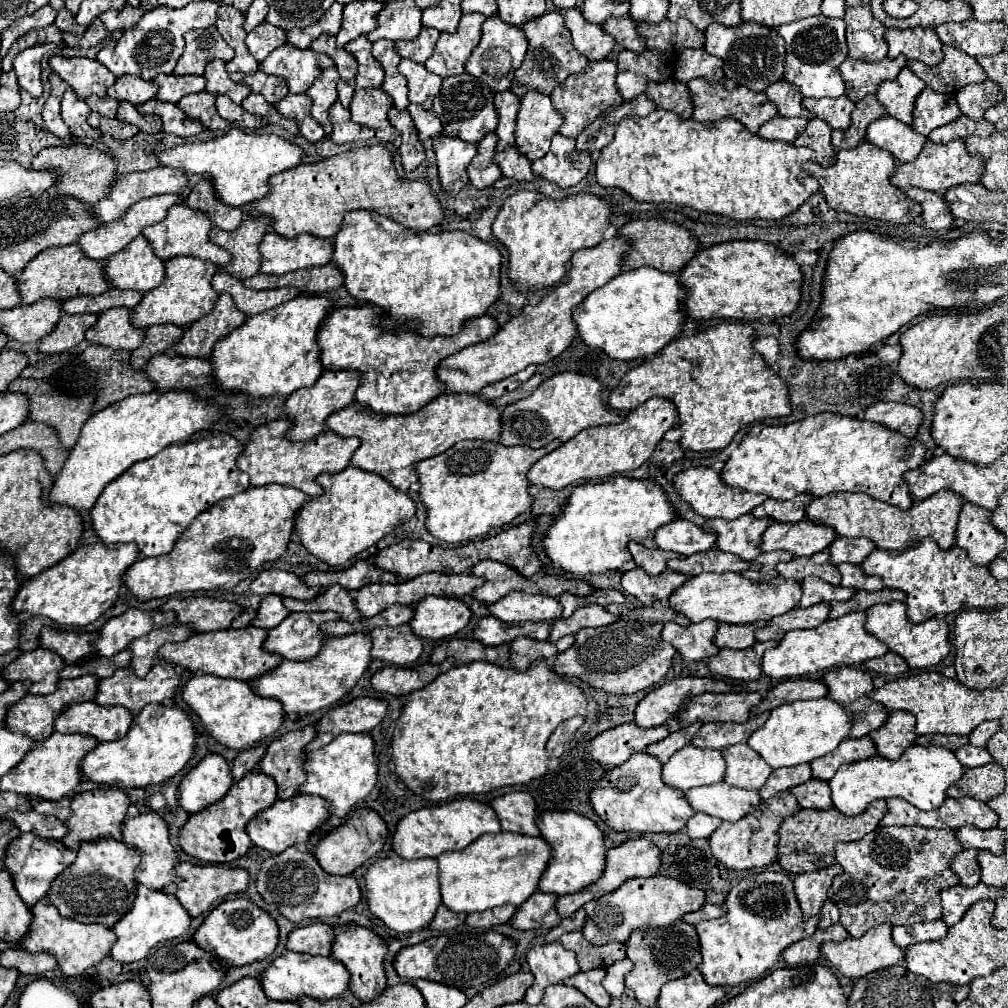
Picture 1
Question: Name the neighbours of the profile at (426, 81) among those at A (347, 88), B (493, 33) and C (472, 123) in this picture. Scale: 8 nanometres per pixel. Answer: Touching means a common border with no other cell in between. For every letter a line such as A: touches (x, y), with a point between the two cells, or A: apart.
A: apart
B: apart
C: touches (437, 93)

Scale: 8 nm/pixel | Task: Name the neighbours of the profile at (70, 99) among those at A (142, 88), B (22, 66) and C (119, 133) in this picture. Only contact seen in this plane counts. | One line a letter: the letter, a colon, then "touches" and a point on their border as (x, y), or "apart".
A: apart
B: apart
C: touches (93, 126)

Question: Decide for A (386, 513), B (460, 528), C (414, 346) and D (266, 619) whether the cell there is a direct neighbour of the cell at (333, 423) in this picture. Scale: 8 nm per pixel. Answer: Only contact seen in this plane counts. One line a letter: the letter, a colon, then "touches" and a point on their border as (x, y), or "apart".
A: touches (379, 476)
B: touches (447, 449)
C: touches (397, 414)
D: apart

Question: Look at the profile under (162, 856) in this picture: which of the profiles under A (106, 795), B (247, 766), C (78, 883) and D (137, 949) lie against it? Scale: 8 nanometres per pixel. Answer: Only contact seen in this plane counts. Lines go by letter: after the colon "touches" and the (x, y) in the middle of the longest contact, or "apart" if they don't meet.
A: touches (122, 826)
B: apart
C: touches (139, 861)
D: touches (150, 888)

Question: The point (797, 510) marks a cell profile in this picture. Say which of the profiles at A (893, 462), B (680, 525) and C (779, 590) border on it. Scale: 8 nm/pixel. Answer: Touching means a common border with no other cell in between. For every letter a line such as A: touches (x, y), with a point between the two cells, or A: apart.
A: touches (793, 497)
B: apart
C: apart

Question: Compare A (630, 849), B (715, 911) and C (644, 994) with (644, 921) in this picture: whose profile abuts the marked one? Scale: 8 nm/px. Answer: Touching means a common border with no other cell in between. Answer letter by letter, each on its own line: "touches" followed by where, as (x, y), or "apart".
A: touches (619, 886)
B: touches (692, 911)
C: touches (651, 927)

